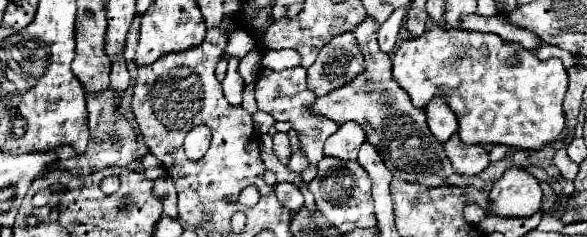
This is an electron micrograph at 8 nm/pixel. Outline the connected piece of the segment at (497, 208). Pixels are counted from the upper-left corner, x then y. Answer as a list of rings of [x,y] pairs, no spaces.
[[[508,168],[500,180],[494,182],[494,188],[488,196],[488,214],[500,218],[522,218],[532,216],[540,210],[542,190],[534,176],[522,168]]]

